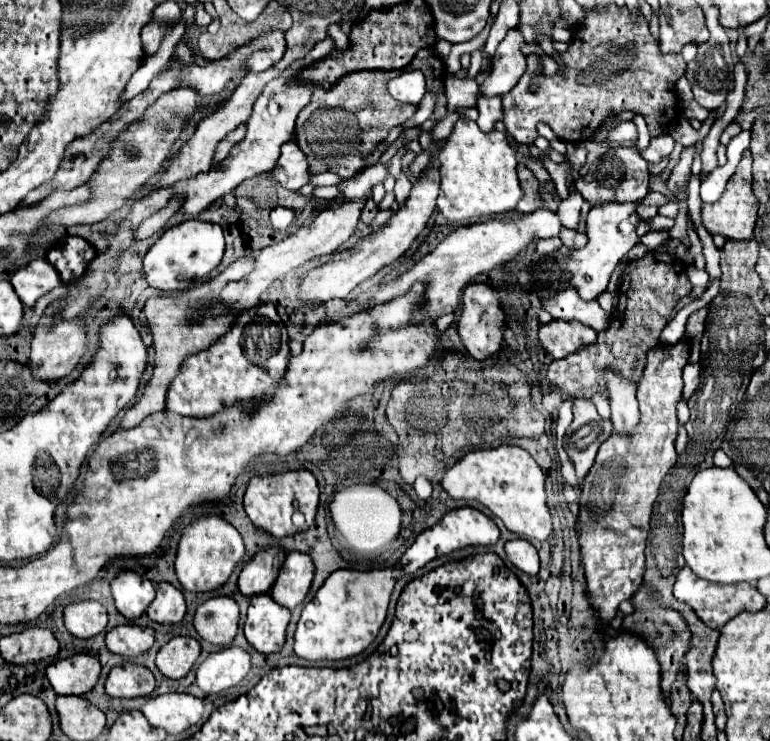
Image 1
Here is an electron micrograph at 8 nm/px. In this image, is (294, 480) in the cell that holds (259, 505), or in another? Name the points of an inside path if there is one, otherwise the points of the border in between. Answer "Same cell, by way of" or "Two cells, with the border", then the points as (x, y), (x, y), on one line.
Same cell, by way of (281, 499), (286, 489)

